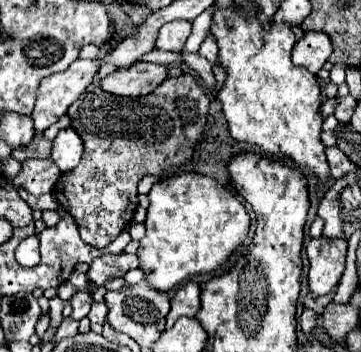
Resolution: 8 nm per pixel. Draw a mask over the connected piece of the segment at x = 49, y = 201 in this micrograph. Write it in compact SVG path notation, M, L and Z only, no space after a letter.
M20 191L20 197L22 197L24 201L28 201L32 209L40 209L40 211L46 211L46 209L58 209L58 207L60 207L60 203L56 201L56 197L54 197L52 193L36 197L36 195L30 195L30 193L24 193L24 191Z

